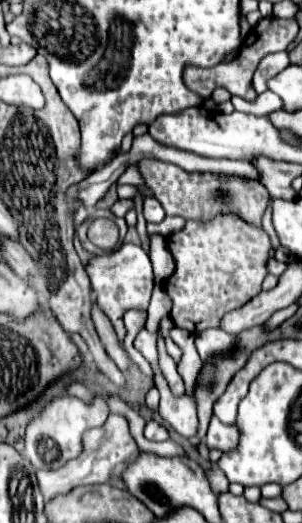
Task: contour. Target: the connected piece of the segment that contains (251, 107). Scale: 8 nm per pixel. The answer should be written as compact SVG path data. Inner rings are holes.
M265 91L261 95L255 97L255 101L245 101L243 99L243 111L245 113L253 113L253 115L267 115L271 111L277 111L281 109L281 103L279 103L279 97L271 91Z

